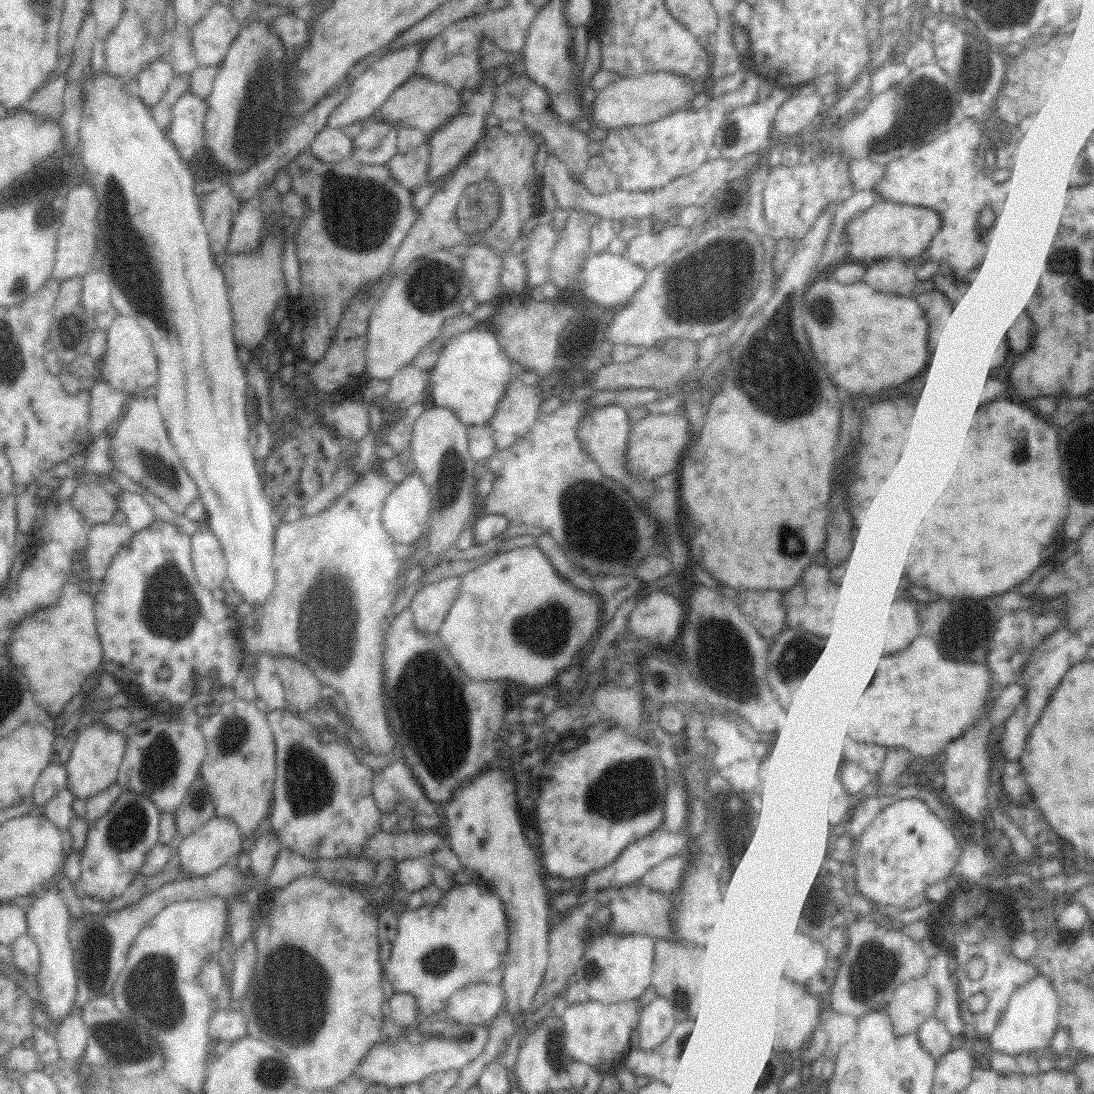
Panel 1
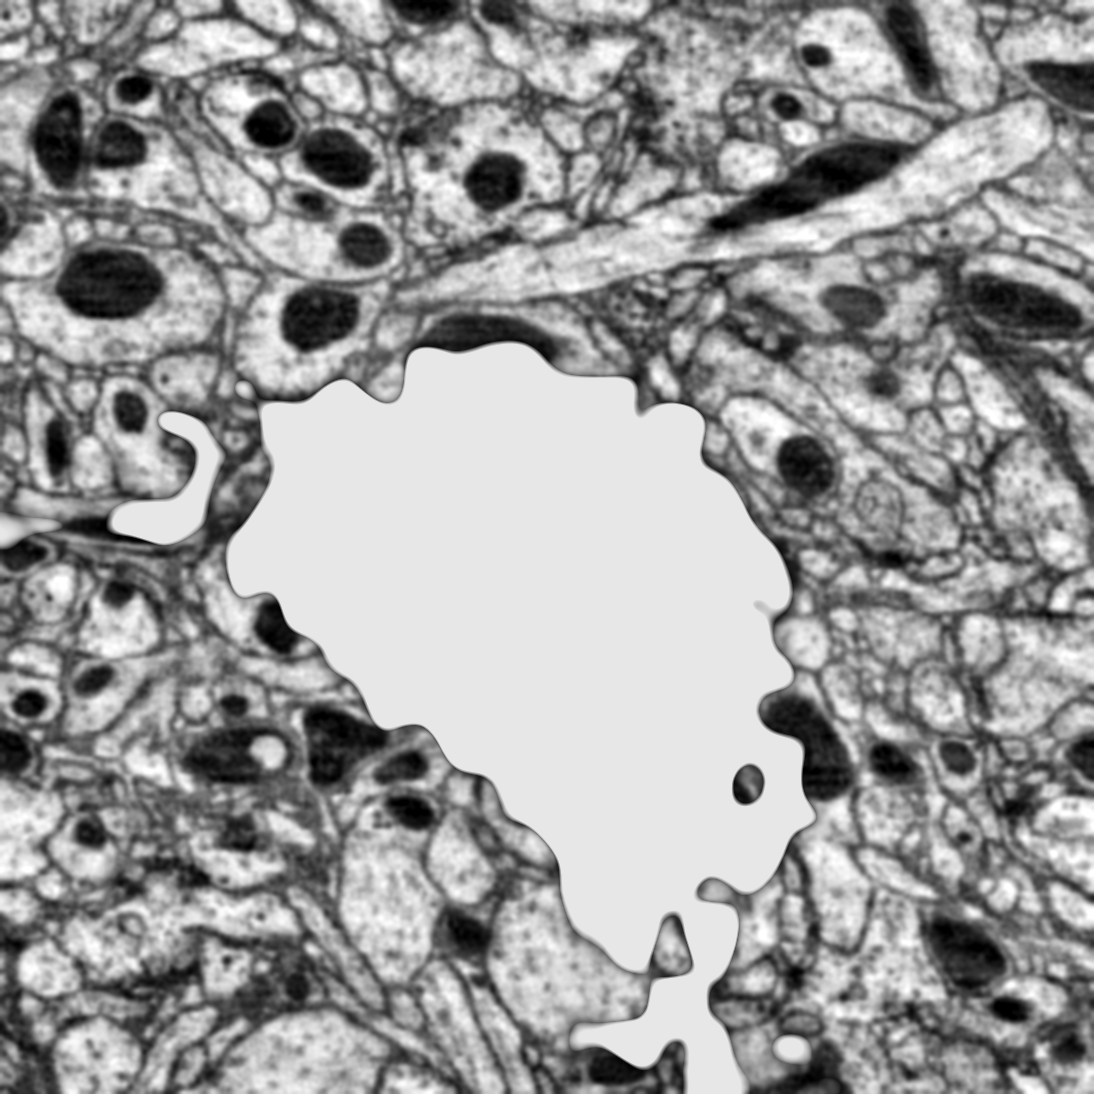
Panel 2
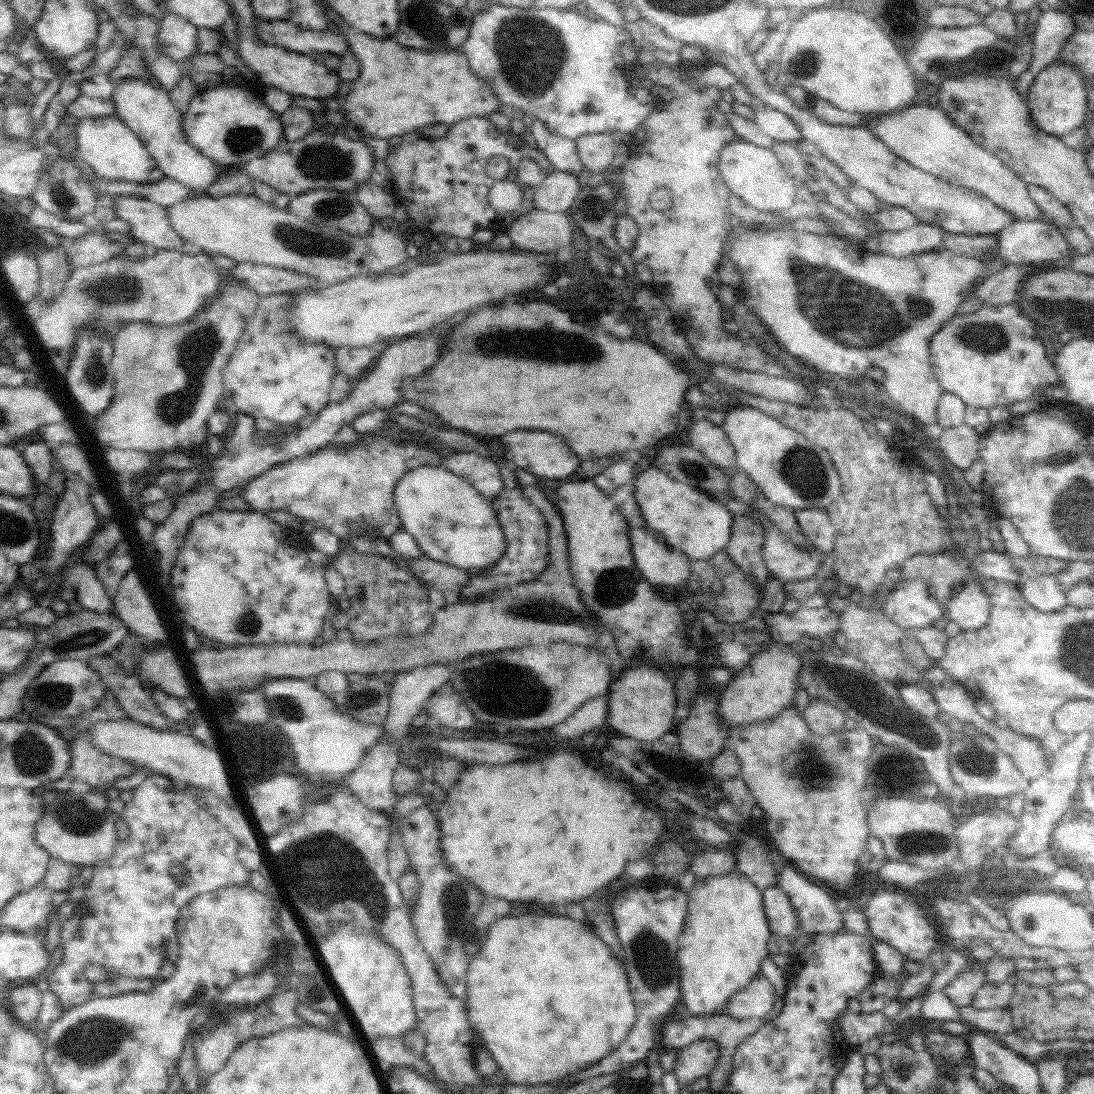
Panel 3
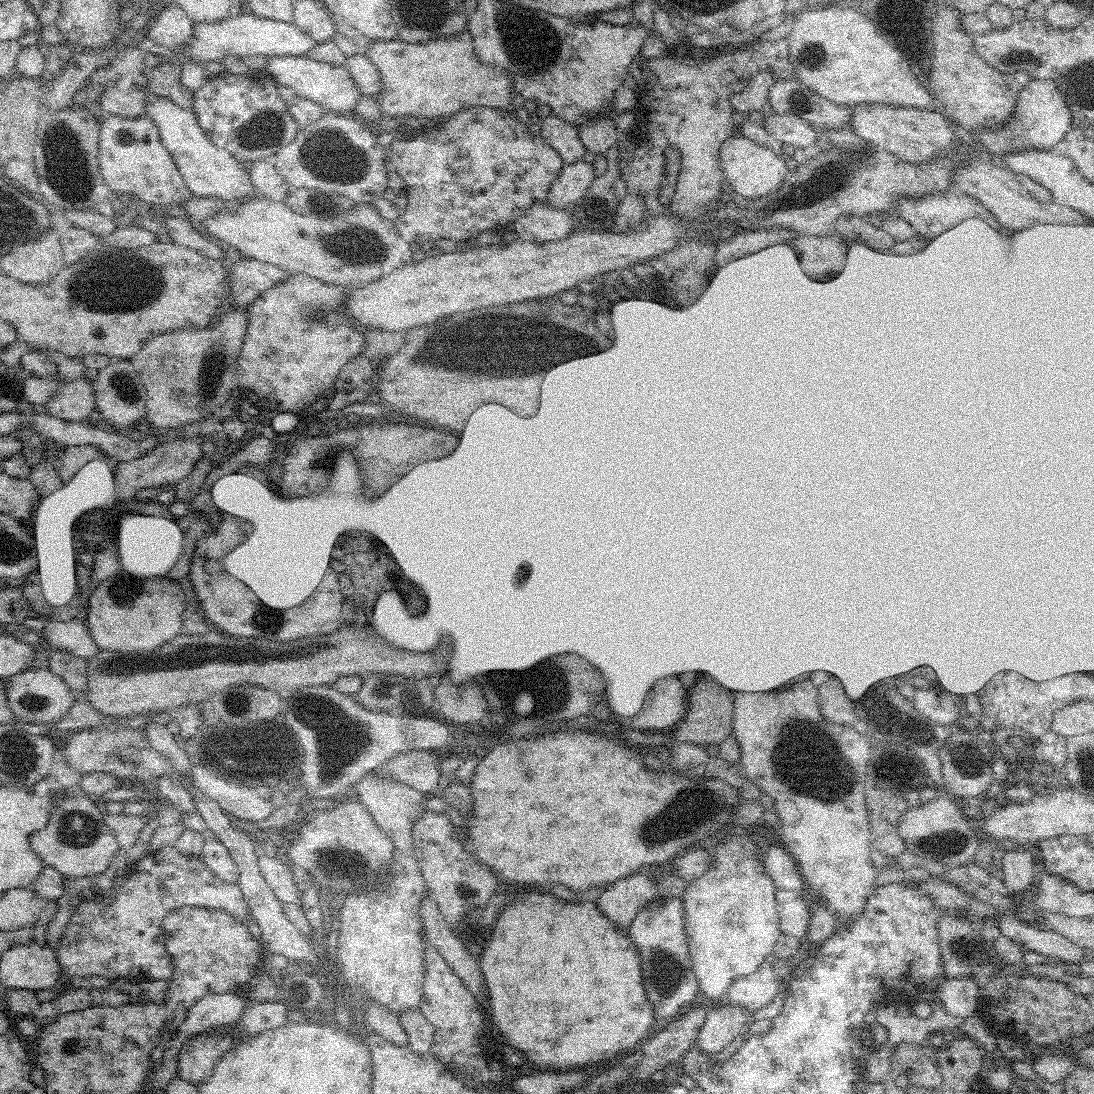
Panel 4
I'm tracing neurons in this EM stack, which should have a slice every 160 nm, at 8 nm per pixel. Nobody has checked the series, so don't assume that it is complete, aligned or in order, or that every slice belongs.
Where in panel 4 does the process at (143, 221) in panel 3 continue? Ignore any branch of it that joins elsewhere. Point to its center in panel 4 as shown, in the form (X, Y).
(181, 232)

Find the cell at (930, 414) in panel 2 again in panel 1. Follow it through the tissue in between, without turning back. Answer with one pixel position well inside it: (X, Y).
(412, 169)

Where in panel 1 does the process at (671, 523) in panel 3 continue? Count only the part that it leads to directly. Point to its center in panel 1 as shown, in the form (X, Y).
(469, 378)

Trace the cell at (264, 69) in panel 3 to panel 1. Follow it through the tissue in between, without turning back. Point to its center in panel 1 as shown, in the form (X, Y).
(94, 766)

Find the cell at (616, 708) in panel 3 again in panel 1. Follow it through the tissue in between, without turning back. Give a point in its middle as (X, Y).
(654, 448)

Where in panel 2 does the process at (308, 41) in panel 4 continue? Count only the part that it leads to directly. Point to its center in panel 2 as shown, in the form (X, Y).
(200, 45)

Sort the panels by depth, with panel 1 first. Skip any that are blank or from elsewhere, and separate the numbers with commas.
1, 2, 4, 3

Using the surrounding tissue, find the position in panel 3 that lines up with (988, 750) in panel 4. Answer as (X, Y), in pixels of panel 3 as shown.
(985, 751)

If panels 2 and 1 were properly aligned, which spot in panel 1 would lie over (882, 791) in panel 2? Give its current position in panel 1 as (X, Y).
(765, 198)

